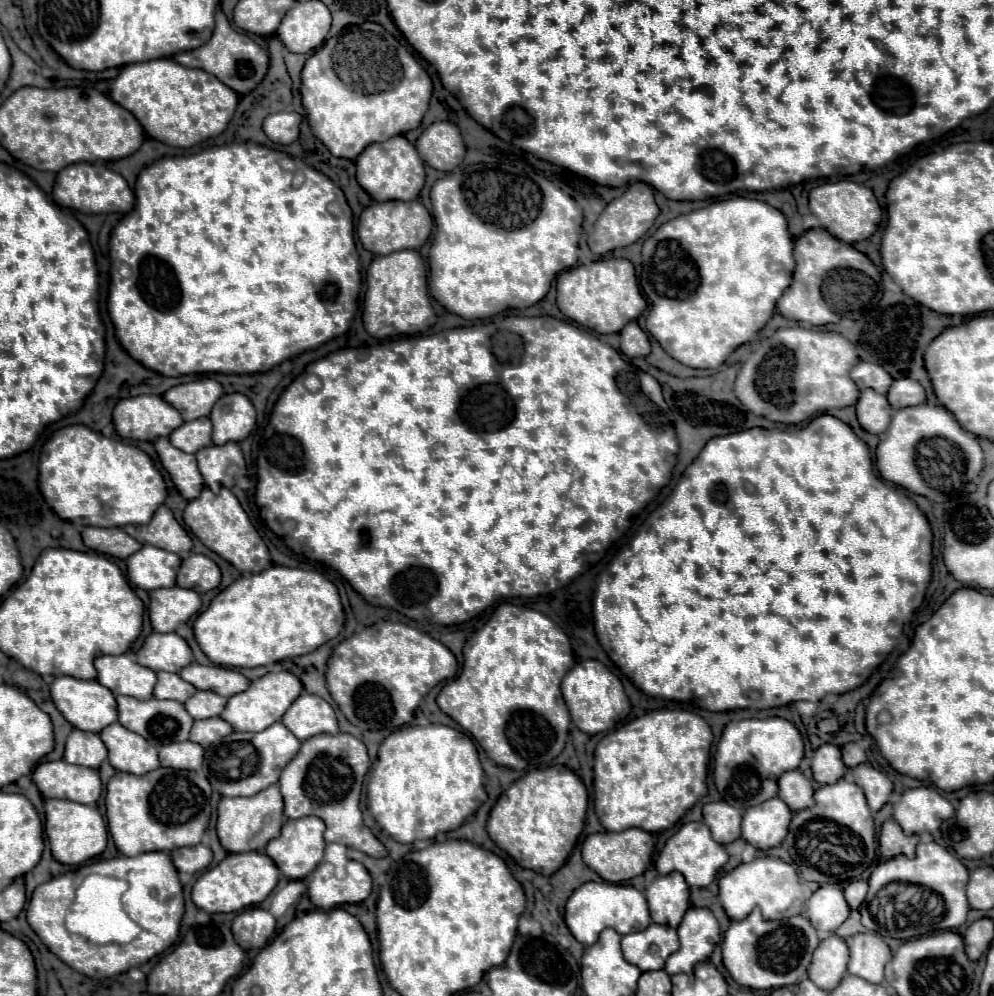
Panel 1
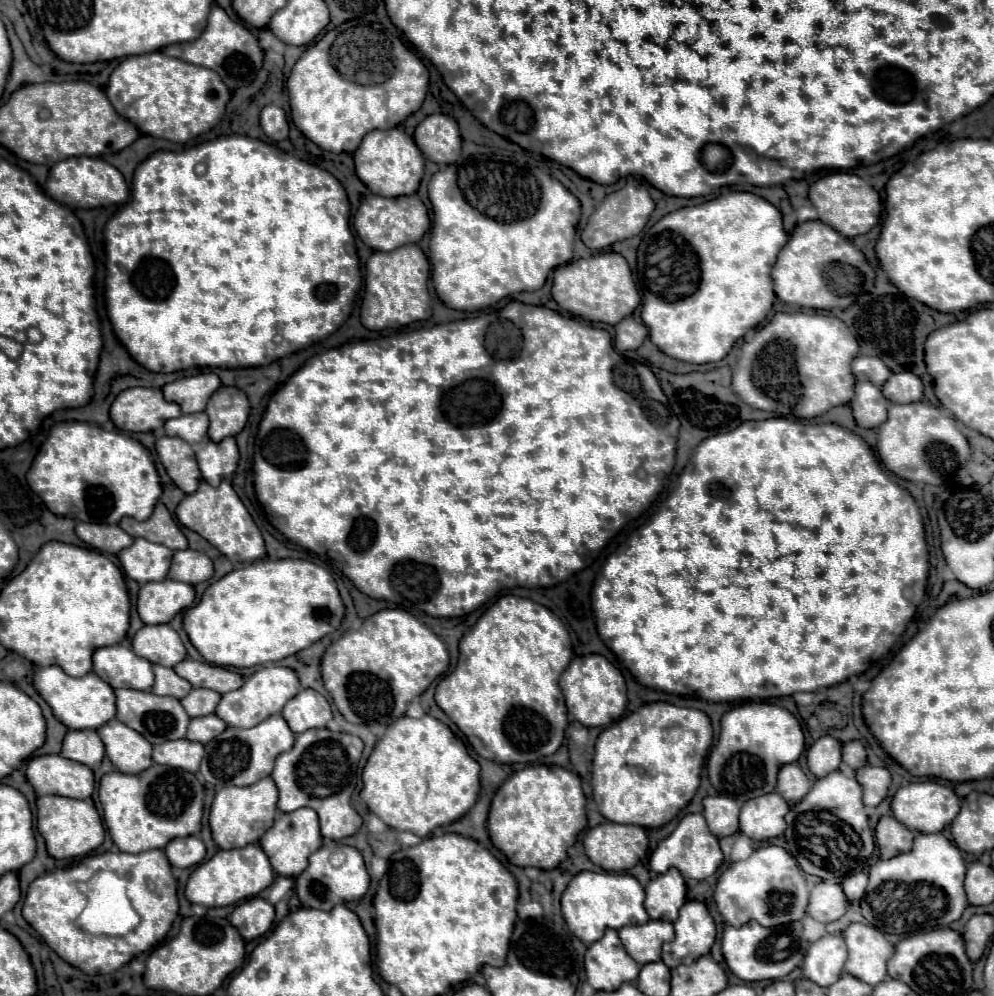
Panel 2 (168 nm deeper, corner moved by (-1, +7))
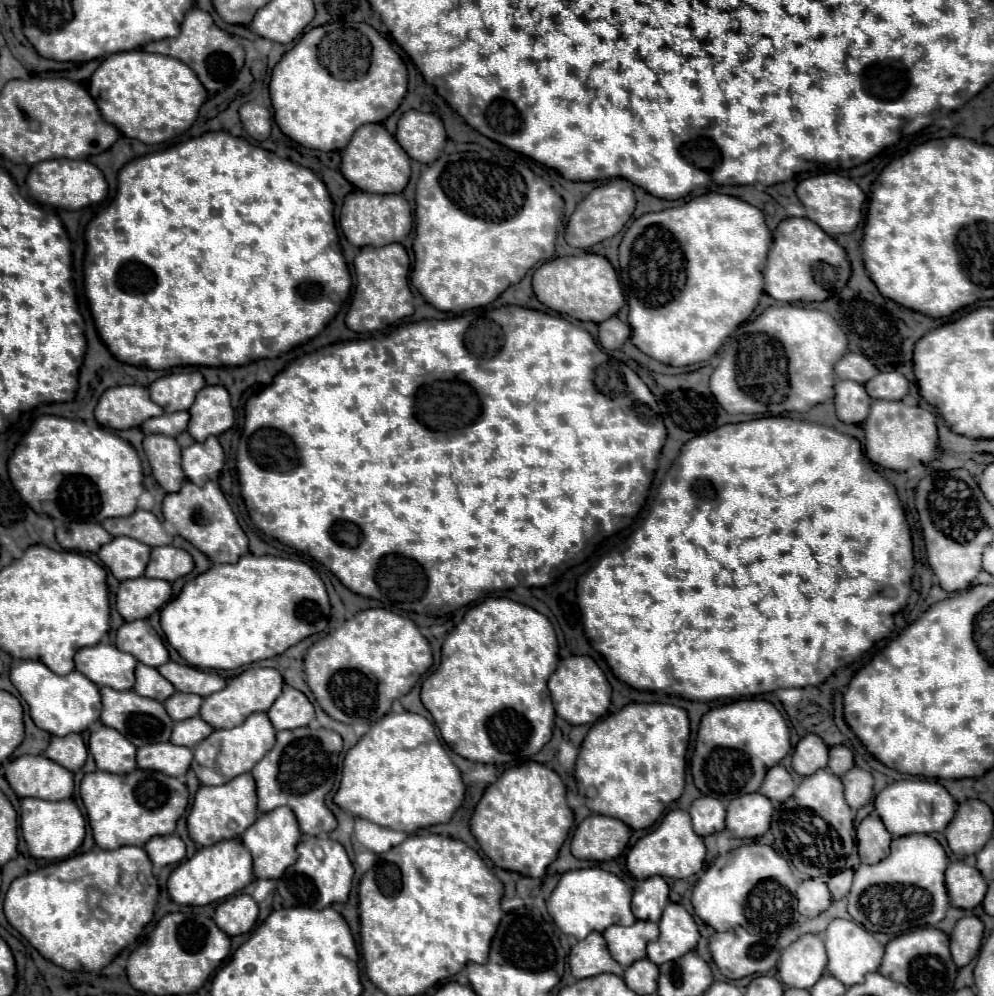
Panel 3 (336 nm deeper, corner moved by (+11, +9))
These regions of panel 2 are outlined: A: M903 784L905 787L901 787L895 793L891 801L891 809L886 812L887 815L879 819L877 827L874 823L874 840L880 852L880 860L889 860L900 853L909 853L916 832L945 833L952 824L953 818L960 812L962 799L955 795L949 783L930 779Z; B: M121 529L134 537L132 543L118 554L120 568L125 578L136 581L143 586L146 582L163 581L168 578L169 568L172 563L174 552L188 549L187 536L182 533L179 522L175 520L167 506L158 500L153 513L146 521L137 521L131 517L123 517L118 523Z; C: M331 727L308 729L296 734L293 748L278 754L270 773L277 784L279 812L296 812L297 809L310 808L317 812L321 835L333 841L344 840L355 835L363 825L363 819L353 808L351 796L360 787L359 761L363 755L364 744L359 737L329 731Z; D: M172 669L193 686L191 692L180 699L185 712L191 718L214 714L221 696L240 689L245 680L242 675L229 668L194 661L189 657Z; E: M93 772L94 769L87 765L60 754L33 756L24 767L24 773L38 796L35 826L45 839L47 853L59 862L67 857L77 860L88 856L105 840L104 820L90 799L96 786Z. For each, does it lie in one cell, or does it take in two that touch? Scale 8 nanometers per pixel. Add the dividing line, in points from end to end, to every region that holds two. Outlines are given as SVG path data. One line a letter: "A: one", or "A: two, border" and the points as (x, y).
A: two, border (888, 812), (902, 823), (915, 832)
B: two, border (134, 538), (141, 536), (152, 542), (164, 544), (173, 552)
C: one
D: two, border (193, 688), (203, 686), (216, 690), (221, 695)
E: two, border (38, 797), (45, 794), (61, 794), (72, 798), (89, 799)

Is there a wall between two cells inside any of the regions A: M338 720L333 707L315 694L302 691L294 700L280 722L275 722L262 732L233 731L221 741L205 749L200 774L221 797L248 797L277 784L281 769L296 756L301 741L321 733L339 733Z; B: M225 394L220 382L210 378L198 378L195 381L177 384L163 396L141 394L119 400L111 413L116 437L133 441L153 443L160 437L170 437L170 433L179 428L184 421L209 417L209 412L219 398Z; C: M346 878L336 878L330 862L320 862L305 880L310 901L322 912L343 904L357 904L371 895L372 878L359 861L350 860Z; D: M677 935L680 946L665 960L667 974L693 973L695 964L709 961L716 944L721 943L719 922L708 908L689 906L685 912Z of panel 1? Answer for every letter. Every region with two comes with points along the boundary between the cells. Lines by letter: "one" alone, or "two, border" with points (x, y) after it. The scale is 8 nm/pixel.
A: two, border (281, 720), (290, 731), (300, 741)
B: two, border (163, 396), (174, 408), (184, 420)
C: one
D: one

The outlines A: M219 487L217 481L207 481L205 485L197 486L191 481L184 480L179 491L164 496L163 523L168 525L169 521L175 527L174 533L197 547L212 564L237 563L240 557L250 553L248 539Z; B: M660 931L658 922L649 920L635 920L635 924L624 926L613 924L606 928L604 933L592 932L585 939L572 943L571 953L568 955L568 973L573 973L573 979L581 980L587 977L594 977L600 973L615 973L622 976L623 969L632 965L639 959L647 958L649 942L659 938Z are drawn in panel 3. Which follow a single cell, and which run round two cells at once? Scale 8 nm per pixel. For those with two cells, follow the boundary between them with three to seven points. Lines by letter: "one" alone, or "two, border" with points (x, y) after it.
A: one
B: two, border (602, 933), (608, 953), (623, 968)

